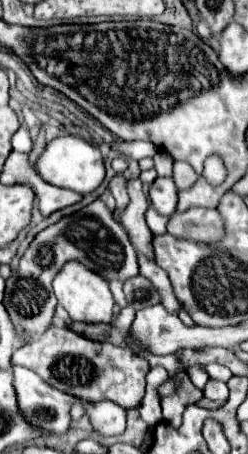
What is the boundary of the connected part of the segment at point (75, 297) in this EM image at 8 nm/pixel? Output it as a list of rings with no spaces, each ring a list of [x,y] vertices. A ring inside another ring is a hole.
[[[66,263],[66,267],[54,279],[54,295],[58,299],[58,305],[62,305],[78,323],[94,325],[112,321],[114,297],[110,293],[108,283],[100,275],[94,275],[90,269],[82,267],[82,263]]]

